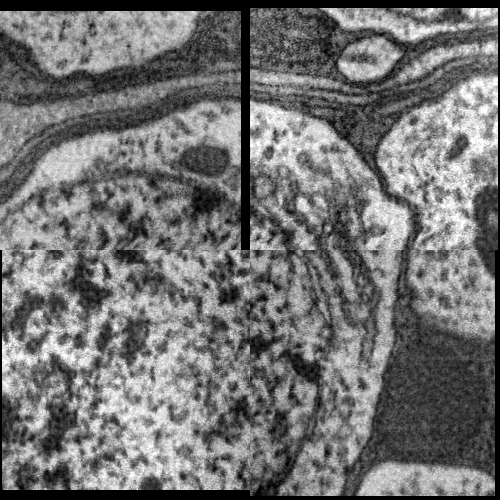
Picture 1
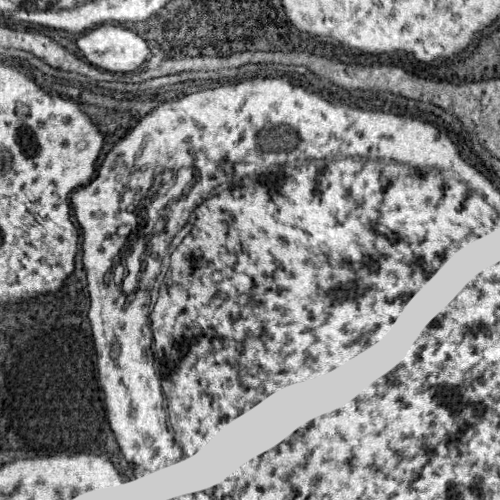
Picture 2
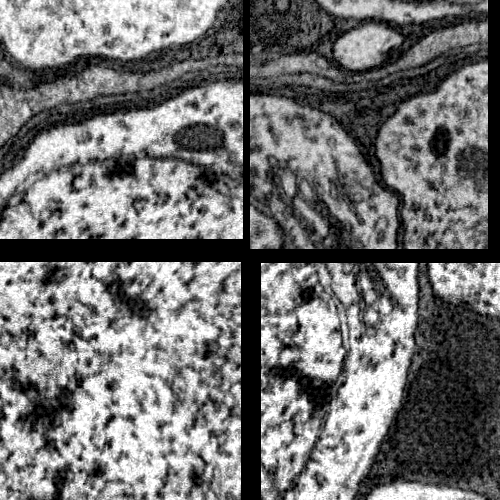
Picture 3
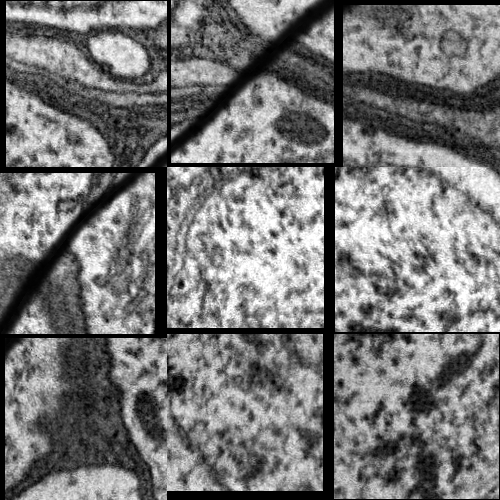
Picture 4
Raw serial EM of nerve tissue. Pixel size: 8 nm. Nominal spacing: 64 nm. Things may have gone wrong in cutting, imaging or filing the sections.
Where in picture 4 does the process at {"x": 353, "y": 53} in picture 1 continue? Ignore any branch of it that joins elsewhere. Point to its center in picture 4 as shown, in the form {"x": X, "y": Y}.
{"x": 118, "y": 55}

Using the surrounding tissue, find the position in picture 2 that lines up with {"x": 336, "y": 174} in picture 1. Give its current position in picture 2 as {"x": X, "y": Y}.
{"x": 150, "y": 154}

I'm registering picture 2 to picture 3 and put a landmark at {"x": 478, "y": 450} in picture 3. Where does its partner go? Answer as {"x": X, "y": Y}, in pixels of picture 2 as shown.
{"x": 19, "y": 418}

